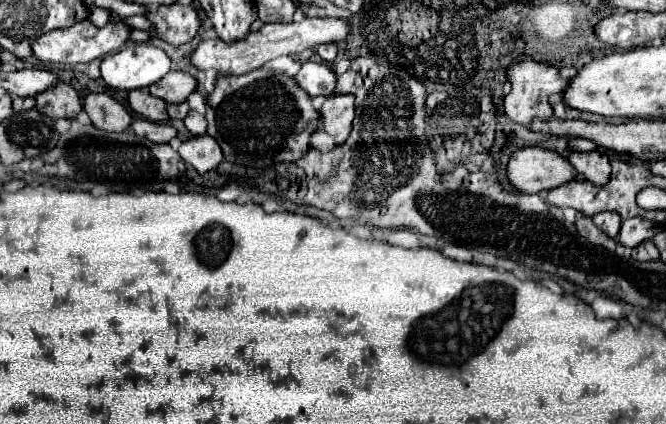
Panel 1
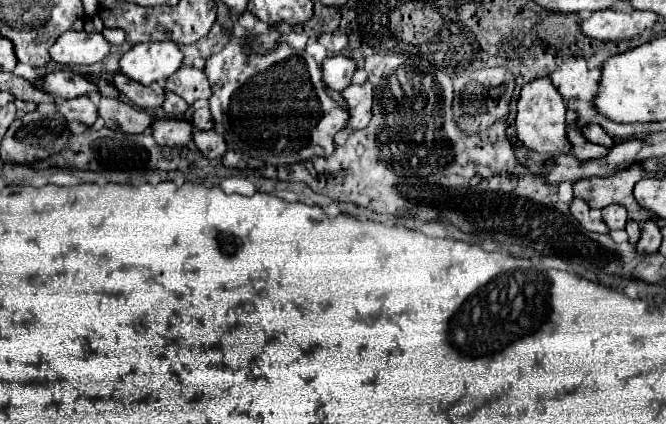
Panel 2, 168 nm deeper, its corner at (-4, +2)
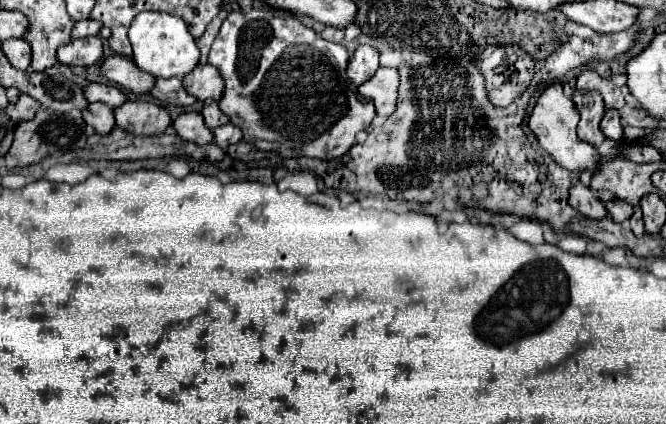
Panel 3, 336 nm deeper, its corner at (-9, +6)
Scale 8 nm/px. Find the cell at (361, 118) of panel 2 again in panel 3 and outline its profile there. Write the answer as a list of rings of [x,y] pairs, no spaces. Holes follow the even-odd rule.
[[[380,67],[372,79],[368,79],[358,93],[374,103],[376,115],[392,115],[396,109],[398,71],[394,67]]]

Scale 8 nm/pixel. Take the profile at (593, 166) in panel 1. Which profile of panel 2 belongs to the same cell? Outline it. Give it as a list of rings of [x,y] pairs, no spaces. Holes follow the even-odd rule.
[[[571,125],[568,130],[568,139],[571,141],[572,154],[577,159],[597,159],[597,157],[605,157],[605,153],[609,153],[609,149],[605,149],[603,145],[595,145],[589,143],[581,134],[575,125]]]

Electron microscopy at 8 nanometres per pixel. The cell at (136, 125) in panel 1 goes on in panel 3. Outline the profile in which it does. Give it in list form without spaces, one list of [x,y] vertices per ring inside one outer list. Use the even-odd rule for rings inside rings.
[[[186,111],[186,113],[180,113],[174,121],[172,121],[172,127],[176,131],[176,135],[184,141],[192,141],[196,145],[206,145],[214,139],[212,131],[206,127],[204,119],[200,113],[194,113],[194,111]]]

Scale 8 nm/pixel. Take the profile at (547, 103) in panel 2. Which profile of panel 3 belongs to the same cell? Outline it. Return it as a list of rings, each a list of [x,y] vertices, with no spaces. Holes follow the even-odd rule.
[[[550,83],[540,93],[532,115],[528,117],[528,127],[536,135],[538,143],[546,149],[546,153],[556,157],[556,163],[560,163],[564,169],[570,171],[582,171],[582,169],[596,169],[600,161],[600,153],[594,145],[588,145],[578,139],[576,135],[578,125],[578,109],[574,109],[574,101],[564,93],[564,87],[560,83]]]

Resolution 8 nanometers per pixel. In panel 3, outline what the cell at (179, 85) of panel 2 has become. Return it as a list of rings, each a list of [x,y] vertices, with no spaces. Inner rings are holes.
[[[196,65],[194,71],[182,77],[182,85],[200,101],[218,101],[224,89],[224,81],[218,69],[212,65]]]

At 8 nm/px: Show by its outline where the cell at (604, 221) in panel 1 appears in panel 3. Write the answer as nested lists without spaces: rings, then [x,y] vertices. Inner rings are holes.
[[[612,199],[606,203],[606,209],[610,213],[610,217],[616,221],[616,223],[622,223],[626,219],[632,217],[632,205],[628,205],[626,201],[620,201],[620,199]]]

